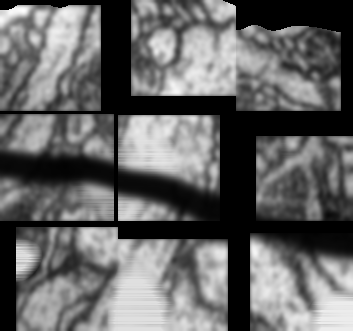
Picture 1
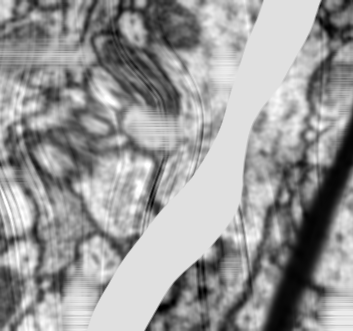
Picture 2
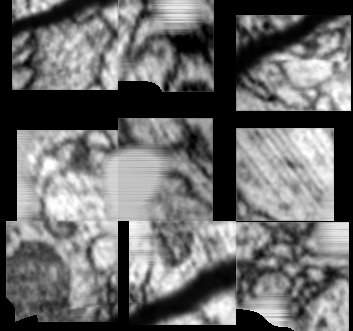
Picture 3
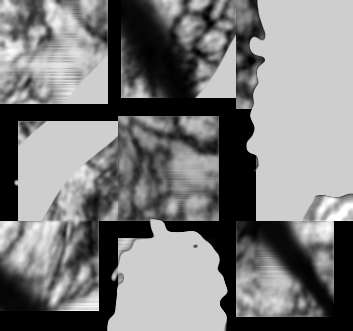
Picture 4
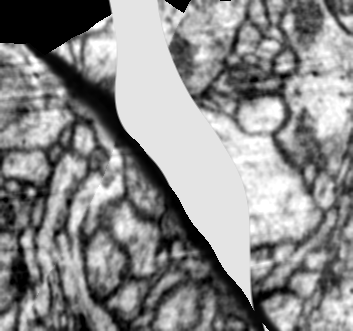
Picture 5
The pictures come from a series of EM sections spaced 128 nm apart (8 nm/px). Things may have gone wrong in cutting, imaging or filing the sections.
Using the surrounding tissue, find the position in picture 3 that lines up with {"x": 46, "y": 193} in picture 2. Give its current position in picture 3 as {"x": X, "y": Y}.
{"x": 67, "y": 32}

